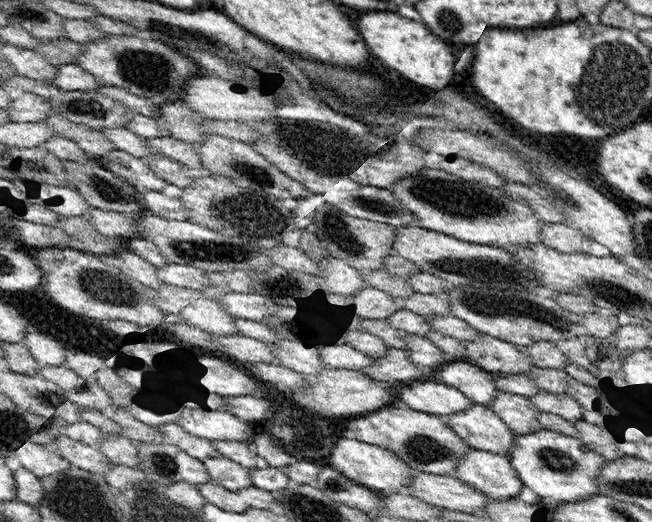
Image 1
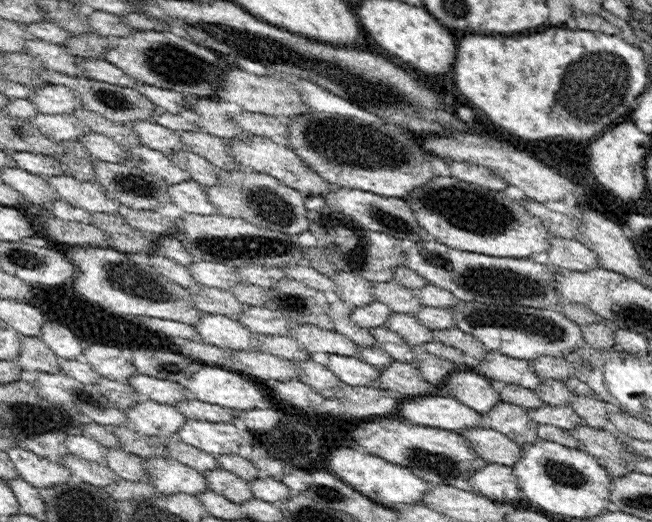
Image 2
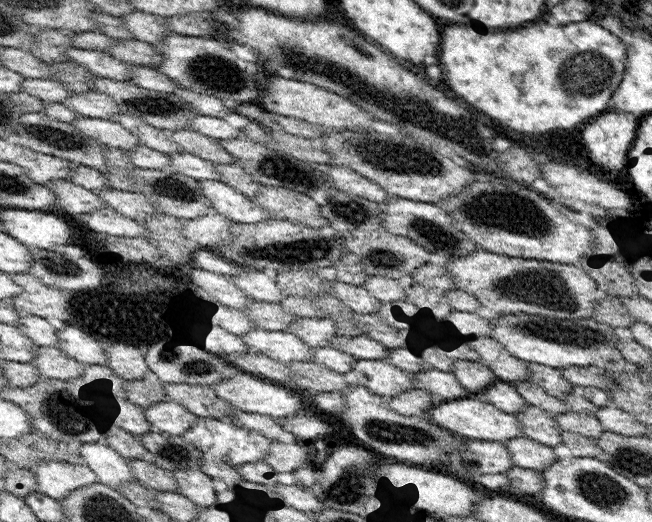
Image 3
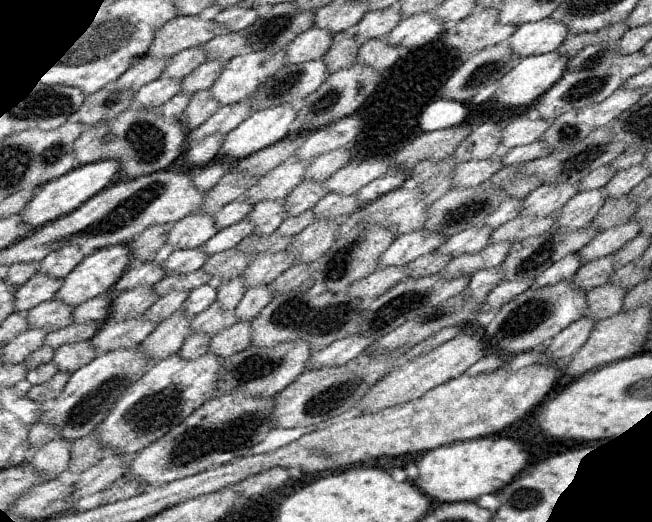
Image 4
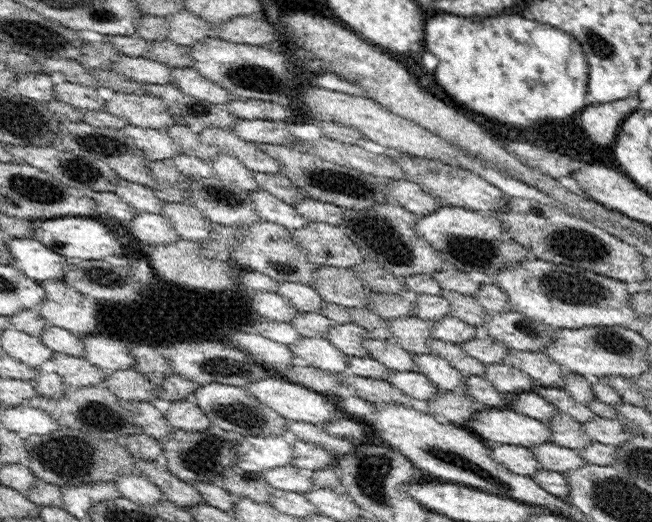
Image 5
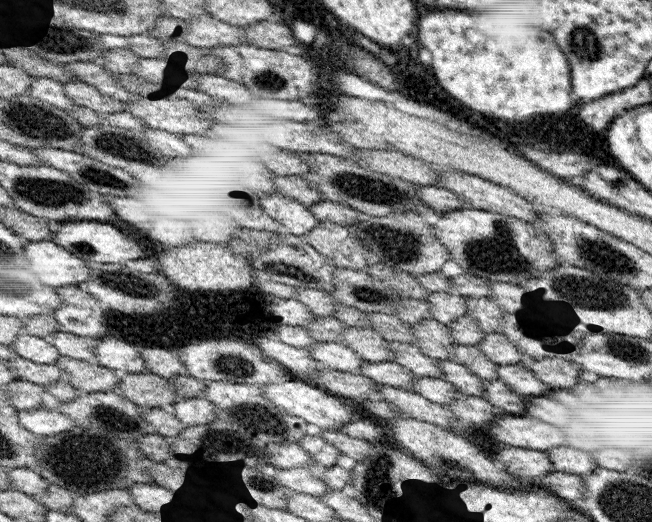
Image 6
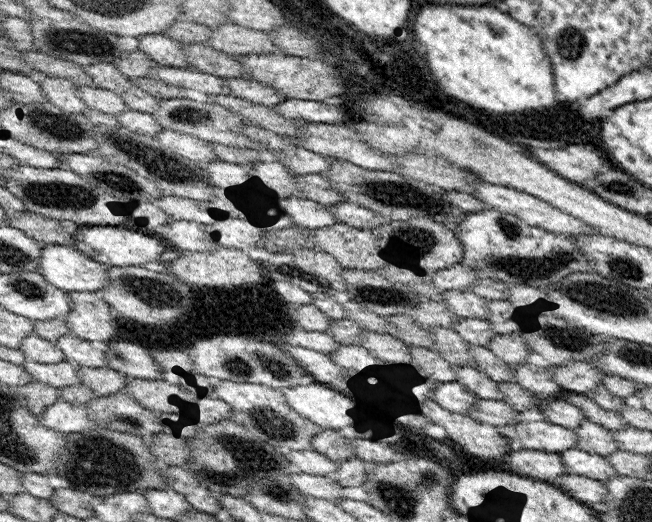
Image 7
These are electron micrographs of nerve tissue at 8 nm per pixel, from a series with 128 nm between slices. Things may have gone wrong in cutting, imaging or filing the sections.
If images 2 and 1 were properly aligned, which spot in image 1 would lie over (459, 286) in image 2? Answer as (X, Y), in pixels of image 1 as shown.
(468, 277)

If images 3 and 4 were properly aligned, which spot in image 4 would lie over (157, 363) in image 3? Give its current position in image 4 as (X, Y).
(364, 67)

